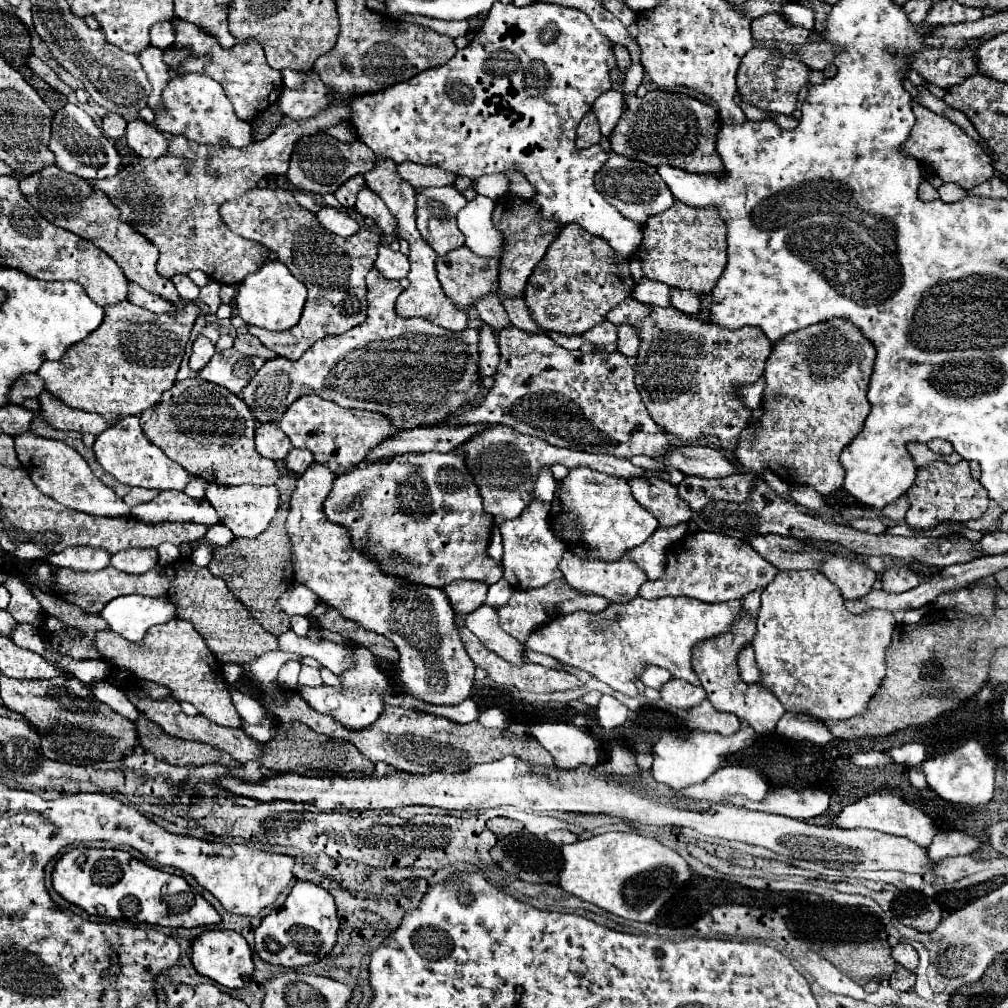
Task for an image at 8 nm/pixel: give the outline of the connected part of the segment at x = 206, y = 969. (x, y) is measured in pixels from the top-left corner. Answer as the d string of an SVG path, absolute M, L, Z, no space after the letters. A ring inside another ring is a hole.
M204 931L200 937L192 941L192 965L194 969L216 981L218 985L238 989L246 987L252 981L252 951L246 943L246 939L236 931Z

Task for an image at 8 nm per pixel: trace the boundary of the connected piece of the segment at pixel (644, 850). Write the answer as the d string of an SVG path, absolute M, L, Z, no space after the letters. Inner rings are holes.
M604 833L562 847L564 869L558 885L582 901L632 921L654 921L664 903L692 879L690 865L656 839L638 833Z

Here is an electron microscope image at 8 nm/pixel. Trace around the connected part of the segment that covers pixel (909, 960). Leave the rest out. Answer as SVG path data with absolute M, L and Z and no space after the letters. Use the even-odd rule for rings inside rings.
M896 943L892 947L892 957L898 965L914 971L918 967L918 953L910 943Z

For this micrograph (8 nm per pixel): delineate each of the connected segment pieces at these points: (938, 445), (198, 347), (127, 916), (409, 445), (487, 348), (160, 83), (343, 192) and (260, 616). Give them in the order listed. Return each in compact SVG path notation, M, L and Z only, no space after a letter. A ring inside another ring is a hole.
M932 439L928 441L928 447L934 451L934 453L940 453L940 455L950 455L954 453L954 447L950 441L944 441L944 439Z
M198 337L192 345L192 355L190 355L190 369L192 371L200 371L208 361L210 357L214 355L214 345L210 343L210 339L206 337Z
M76 847L64 853L54 865L52 885L58 895L82 907L86 913L98 915L98 907L102 907L104 915L116 921L164 927L202 927L220 921L216 909L198 891L194 891L182 875L164 873L120 849ZM164 885L166 893L162 895Z
M458 425L458 427L414 427L400 431L394 439L382 441L376 451L368 457L368 461L376 461L386 455L400 453L448 453L450 447L458 447L468 441L472 435L486 429L486 425Z
M486 325L480 327L478 349L480 349L480 361L478 361L478 373L480 373L480 377L494 375L496 367L498 367L500 351L498 351L498 339L496 339L496 335Z
M148 47L138 59L148 75L148 81L152 85L152 93L148 97L148 107L155 113L164 110L162 105L162 91L166 87L166 81L170 81L170 71L164 63L164 51L158 47Z
M356 175L352 179L348 179L342 187L338 187L338 191L334 193L336 199L340 201L340 205L344 207L354 207L356 203L356 193L364 187L364 177L362 175Z
M282 473L282 479L278 479L276 487L280 491L280 503L278 515L274 523L270 523L270 529L256 539L234 539L226 547L214 549L214 557L208 563L208 569L226 581L228 589L246 605L246 609L260 621L260 625L272 633L282 635L290 629L288 615L278 607L280 595L294 583L294 569L292 569L292 543L290 535L286 533L284 521L290 507L290 495L294 491L296 475L294 473Z

